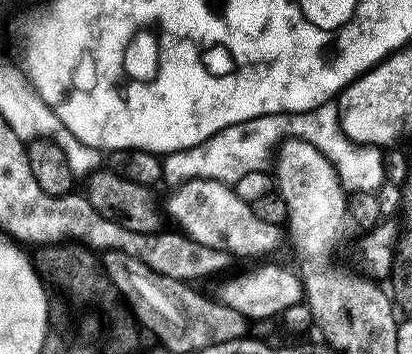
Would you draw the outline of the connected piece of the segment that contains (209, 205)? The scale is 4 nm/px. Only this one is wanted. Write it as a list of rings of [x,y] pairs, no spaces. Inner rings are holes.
[[[190,180],[178,185],[167,200],[167,212],[176,229],[183,235],[201,242],[201,246],[213,246],[213,250],[225,250],[239,256],[263,256],[271,252],[285,236],[277,224],[261,222],[251,209],[250,203],[242,201],[234,187],[216,180]]]

